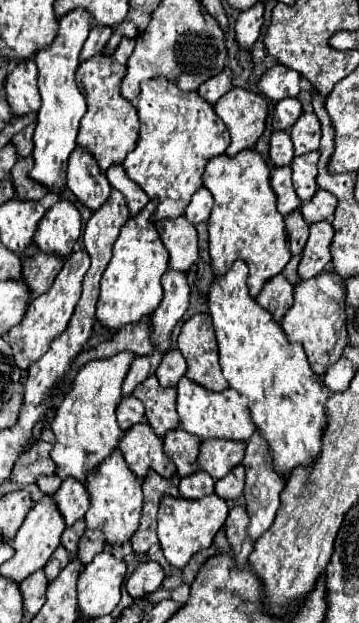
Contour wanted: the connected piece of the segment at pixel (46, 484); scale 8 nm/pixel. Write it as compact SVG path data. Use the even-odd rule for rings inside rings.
M57 475L41 477L41 479L37 481L37 485L41 487L41 491L43 491L43 493L55 493L55 491L59 489L59 485L61 485L61 479L59 479Z

